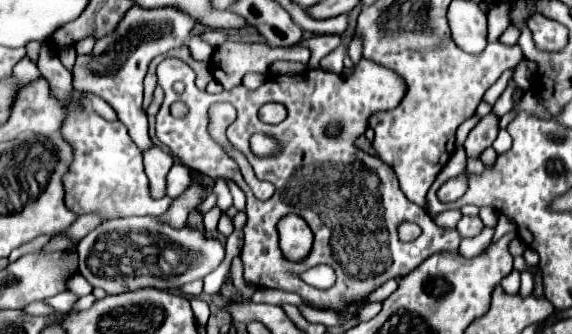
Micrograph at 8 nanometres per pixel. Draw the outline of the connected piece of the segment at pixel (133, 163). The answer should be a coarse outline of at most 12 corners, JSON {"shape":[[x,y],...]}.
{"shape":[[40,42],[38,68],[68,106],[64,180],[78,216],[162,216],[126,126],[70,98],[70,70]]}

